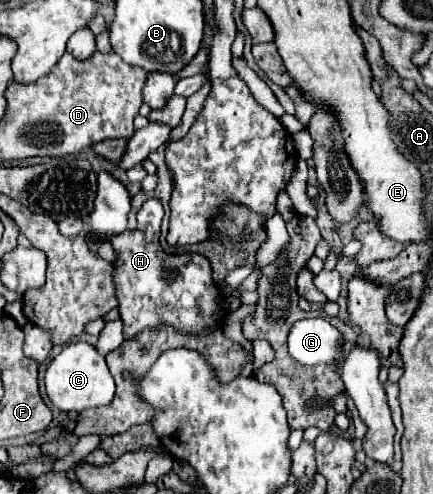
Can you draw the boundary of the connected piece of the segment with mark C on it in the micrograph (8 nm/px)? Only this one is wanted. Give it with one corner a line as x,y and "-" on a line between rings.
71,343
67,345
47,367
45,389
49,401
61,411
83,411
87,407
109,405
115,395
115,381
109,373
105,357
95,351
89,343

